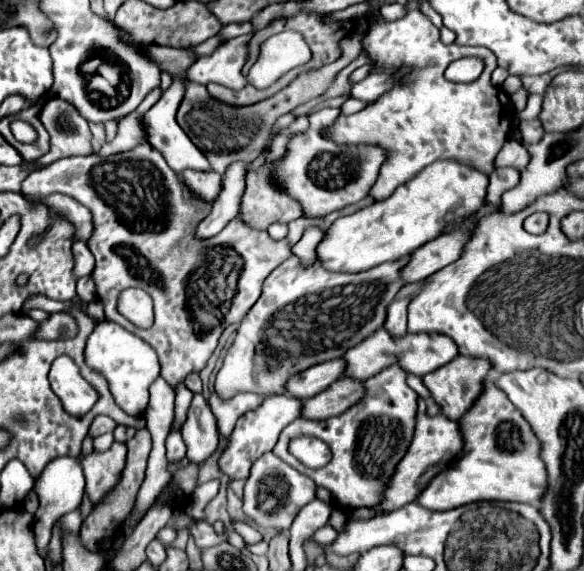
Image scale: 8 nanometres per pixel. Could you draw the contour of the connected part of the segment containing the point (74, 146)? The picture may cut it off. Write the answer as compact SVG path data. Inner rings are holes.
M50 98L42 106L40 122L50 134L50 152L36 162L48 166L58 158L90 154L90 130L86 120L78 120L78 110L64 100Z

